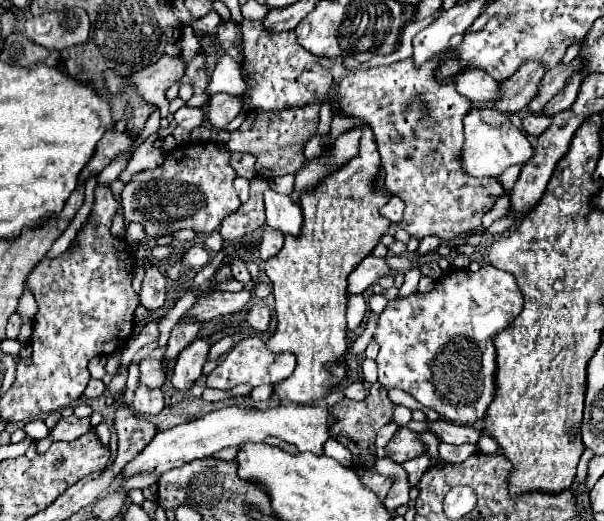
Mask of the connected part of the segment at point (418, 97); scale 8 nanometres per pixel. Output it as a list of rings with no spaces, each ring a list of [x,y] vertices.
[[[244,19],[242,23],[244,35],[244,63],[242,77],[250,89],[250,107],[252,109],[268,109],[280,111],[290,107],[304,107],[314,99],[326,99],[330,85],[336,85],[336,101],[334,107],[342,109],[348,117],[358,117],[370,123],[378,151],[382,157],[382,167],[386,171],[384,187],[398,195],[404,203],[404,219],[400,227],[410,233],[414,239],[424,239],[428,235],[440,237],[444,243],[452,241],[460,235],[476,231],[482,223],[482,215],[490,211],[496,201],[506,193],[502,183],[496,177],[468,177],[464,169],[460,169],[460,145],[462,145],[462,119],[470,113],[472,103],[456,91],[454,77],[448,81],[436,79],[436,69],[440,69],[440,61],[452,55],[452,49],[444,49],[432,61],[416,67],[412,59],[398,61],[392,65],[382,65],[368,71],[350,71],[342,65],[342,57],[316,57],[298,45],[294,31],[288,33],[264,33],[264,27],[258,21]]]

